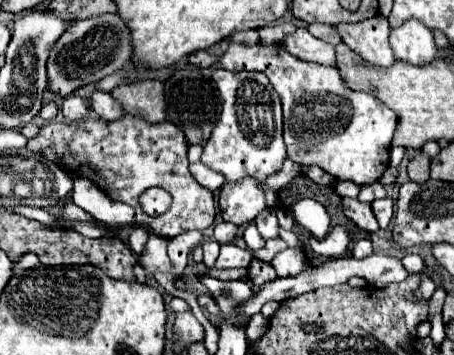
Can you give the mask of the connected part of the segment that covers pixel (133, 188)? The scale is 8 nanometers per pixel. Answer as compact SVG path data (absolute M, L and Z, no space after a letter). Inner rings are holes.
M123 116L119 120L113 122L105 122L101 118L87 118L87 120L79 120L77 124L67 124L67 122L47 122L41 126L39 134L35 138L29 138L27 142L27 150L43 154L43 150L55 150L57 158L53 160L57 166L61 166L65 172L69 172L71 176L81 176L91 180L93 184L97 184L111 200L117 202L125 202L129 206L135 208L135 224L137 226L145 226L149 232L171 240L173 236L187 232L187 230L205 230L207 226L213 224L215 220L215 202L213 202L213 194L209 190L205 190L203 186L199 186L195 182L195 178L189 174L187 170L187 142L185 136L181 134L181 130L177 130L177 126L173 126L171 122L159 122L159 124L151 124L147 120L143 120L141 116ZM151 188L163 188L171 194L173 202L171 208L161 214L161 216L149 216L143 212L141 204L139 204L139 196Z

